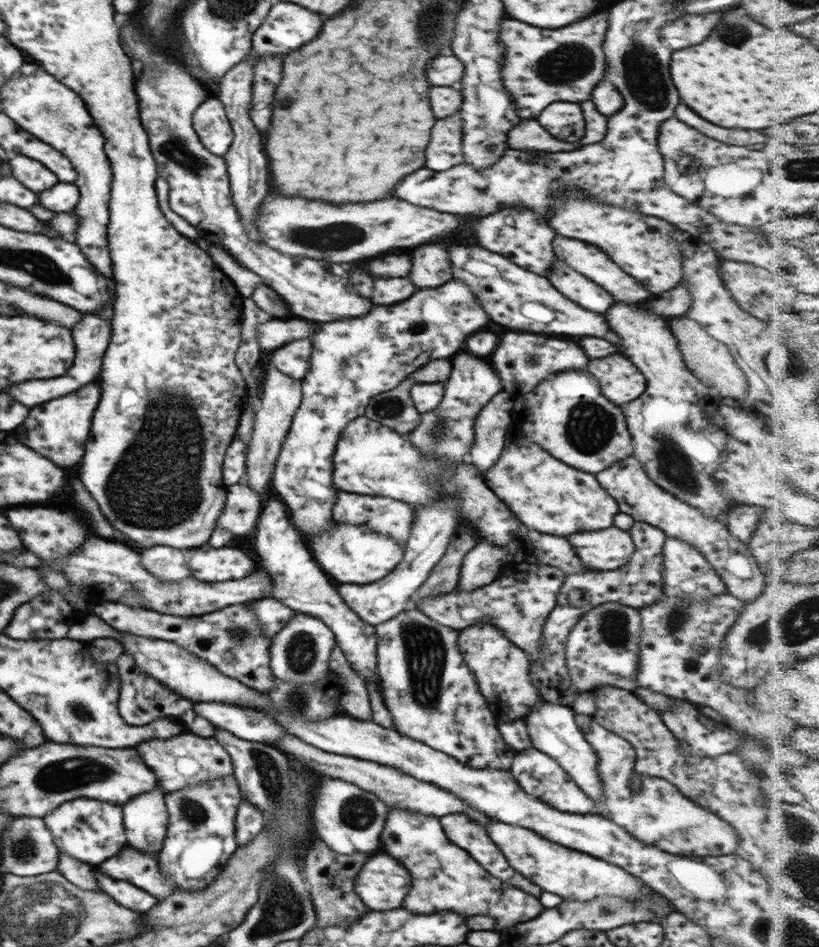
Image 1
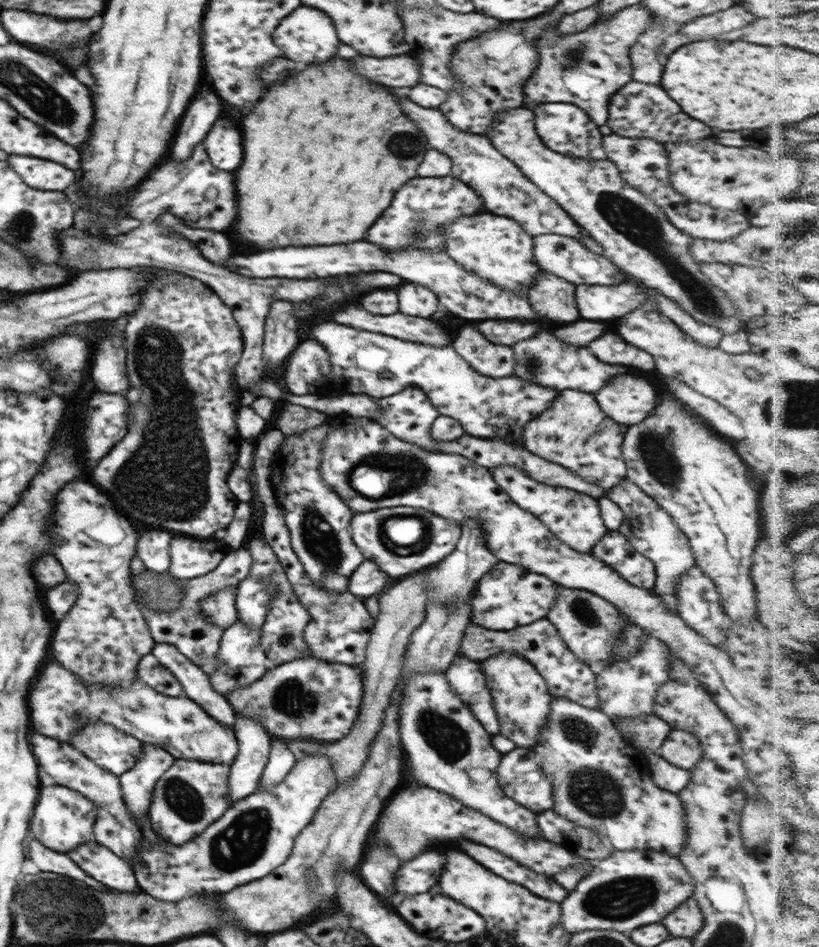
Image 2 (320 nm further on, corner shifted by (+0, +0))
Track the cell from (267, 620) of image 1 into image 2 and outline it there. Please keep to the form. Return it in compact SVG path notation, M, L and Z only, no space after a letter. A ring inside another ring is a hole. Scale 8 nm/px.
M241 620L223 630L218 650L219 667L209 676L212 688L224 695L241 686L252 684L266 671L267 657L261 644L261 628L249 628Z

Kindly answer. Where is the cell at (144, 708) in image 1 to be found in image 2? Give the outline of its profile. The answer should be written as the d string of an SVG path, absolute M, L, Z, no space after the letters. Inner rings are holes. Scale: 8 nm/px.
M152 654L143 657L138 663L137 677L156 692L171 697L179 697L182 694L183 686L179 680L172 674L171 670L158 663Z

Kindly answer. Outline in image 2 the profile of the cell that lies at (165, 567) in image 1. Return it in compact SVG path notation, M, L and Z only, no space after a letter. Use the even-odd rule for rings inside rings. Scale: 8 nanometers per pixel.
M152 528L140 534L135 552L145 568L154 572L166 572L170 566L170 544L173 538L174 535L164 529Z

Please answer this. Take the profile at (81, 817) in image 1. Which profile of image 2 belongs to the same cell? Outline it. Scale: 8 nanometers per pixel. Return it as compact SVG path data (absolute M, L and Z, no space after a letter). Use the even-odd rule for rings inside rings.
M41 786L39 789L40 801L36 803L29 824L32 826L34 836L46 848L59 853L73 851L81 844L94 841L93 826L96 811L92 801L74 789L60 786Z

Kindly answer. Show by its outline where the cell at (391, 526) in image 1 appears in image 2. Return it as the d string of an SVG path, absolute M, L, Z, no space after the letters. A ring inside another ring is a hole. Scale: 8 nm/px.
M394 508L374 510L374 512L353 513L350 522L350 535L352 541L364 559L376 563L390 578L394 580L422 571L444 560L455 551L461 538L461 526L436 516L433 512L412 508L412 512L398 512L406 516L394 516ZM412 514L412 516L408 516ZM392 516L394 516L392 518ZM390 518L390 519L388 519ZM387 520L387 521L386 521ZM388 538L390 540L388 540Z

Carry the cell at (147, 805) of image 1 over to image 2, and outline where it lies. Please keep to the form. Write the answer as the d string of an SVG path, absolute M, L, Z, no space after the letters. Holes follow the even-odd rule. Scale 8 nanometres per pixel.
M144 743L140 760L119 776L122 798L131 817L142 828L148 818L155 782L172 766L174 756L155 744Z

